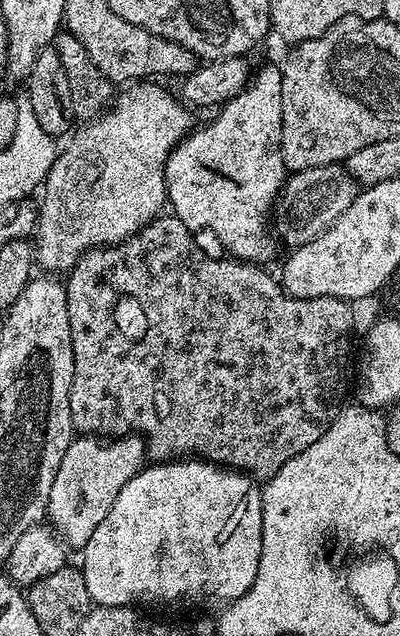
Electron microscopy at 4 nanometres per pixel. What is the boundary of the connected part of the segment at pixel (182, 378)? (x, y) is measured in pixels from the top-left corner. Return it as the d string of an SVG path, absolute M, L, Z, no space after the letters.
M147 232L138 234L132 234L125 242L119 242L116 246L99 246L86 252L77 259L77 263L73 266L73 269L68 271L67 281L65 282L65 299L67 300L67 316L71 320L71 344L73 345L73 359L75 360L75 372L73 373L73 379L71 380L71 420L73 421L74 431L80 432L85 436L120 436L123 434L140 434L145 440L145 448L148 457L152 459L154 463L160 464L163 462L172 462L174 460L184 459L186 456L196 456L198 459L206 462L214 462L216 466L223 466L231 470L240 470L242 474L248 474L250 478L254 480L268 480L275 476L275 472L279 472L279 468L283 468L283 464L287 464L287 460L291 460L291 456L299 456L299 452L303 452L303 448L311 448L311 444L315 444L315 440L319 440L319 436L323 436L323 432L327 432L329 425L337 419L337 414L342 410L345 398L345 369L349 366L349 349L353 346L353 310L348 301L343 298L292 298L290 294L285 293L280 281L276 277L273 278L265 271L266 267L261 264L254 264L251 262L243 262L232 256L229 256L229 264L221 264L221 266L213 266L215 270L223 270L223 268L231 268L231 270L239 270L241 272L241 278L231 278L231 280L241 280L245 282L243 286L243 296L241 298L215 298L213 292L207 292L211 296L211 300L175 300L171 302L169 300L169 326L113 326L111 320L117 320L117 318L111 318L109 314L115 314L117 310L117 294L115 290L119 290L119 286L123 288L131 288L133 292L131 298L133 300L141 300L143 292L137 292L137 286L141 284L149 284L151 280L147 280L147 268L145 268L145 256L147 256Z

